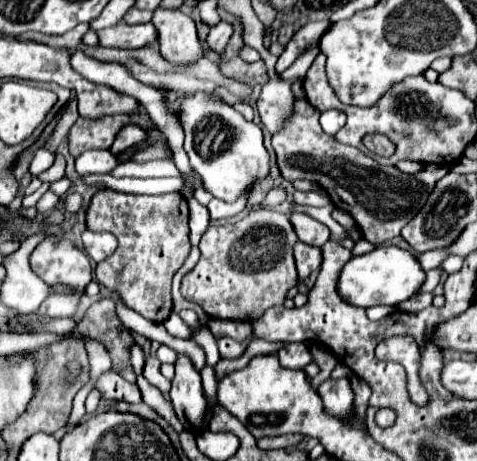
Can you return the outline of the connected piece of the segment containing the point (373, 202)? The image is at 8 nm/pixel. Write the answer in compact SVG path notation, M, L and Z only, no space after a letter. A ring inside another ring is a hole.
M296 100L294 116L286 122L284 130L272 136L272 146L276 150L282 178L290 182L304 178L324 188L336 208L348 212L356 220L360 232L368 242L384 244L400 236L400 230L424 206L436 180L442 178L448 168L428 164L418 174L404 174L396 166L382 166L362 150L336 142L334 136L328 136L320 128L318 118L320 112L312 110L308 100ZM364 198L370 200L370 206L358 206Z

